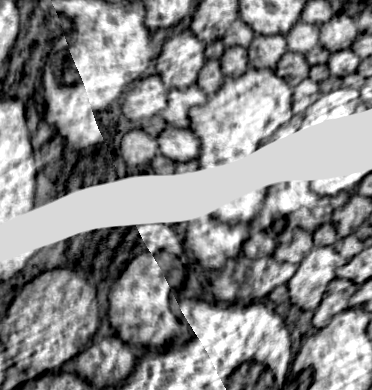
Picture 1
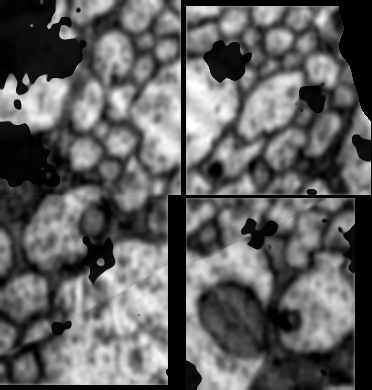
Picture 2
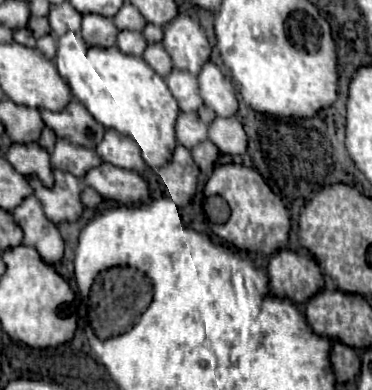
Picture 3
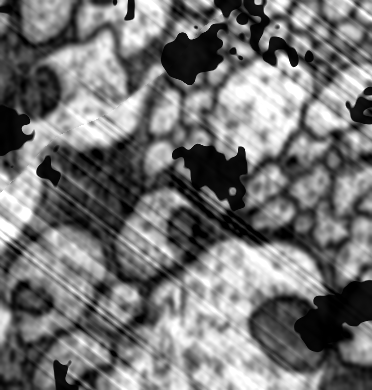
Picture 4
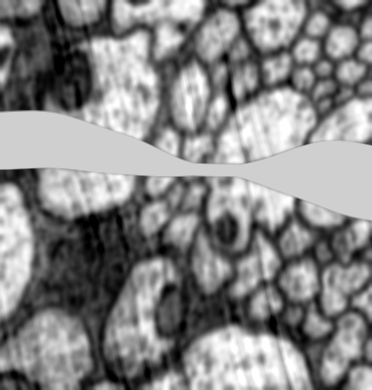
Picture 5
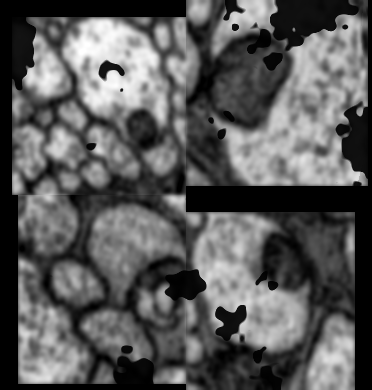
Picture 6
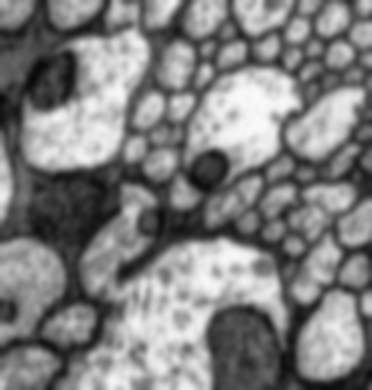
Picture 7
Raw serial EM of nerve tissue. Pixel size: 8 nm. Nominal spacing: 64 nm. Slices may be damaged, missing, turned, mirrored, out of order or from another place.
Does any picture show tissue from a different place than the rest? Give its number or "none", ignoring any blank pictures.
none

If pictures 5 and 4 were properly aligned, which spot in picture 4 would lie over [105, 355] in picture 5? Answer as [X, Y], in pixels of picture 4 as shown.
[117, 260]

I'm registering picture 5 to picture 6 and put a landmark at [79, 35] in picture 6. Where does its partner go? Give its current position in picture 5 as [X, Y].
[300, 109]

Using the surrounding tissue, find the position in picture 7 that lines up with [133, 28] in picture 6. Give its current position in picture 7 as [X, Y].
[234, 72]

